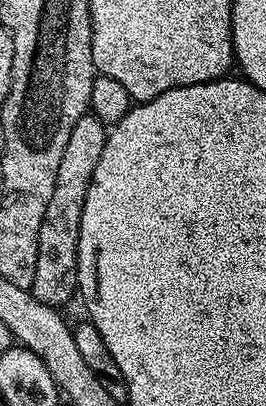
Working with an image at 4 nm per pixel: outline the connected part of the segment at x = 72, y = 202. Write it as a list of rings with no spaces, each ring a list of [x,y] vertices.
[[[89,113],[81,117],[78,125],[74,125],[74,129],[70,129],[70,141],[66,141],[66,150],[62,152],[62,165],[58,165],[58,181],[54,181],[54,197],[50,197],[50,205],[46,205],[46,217],[42,217],[42,229],[38,229],[38,265],[34,271],[34,281],[30,288],[32,296],[38,301],[49,303],[51,307],[57,309],[63,308],[63,303],[68,303],[72,299],[72,294],[77,294],[78,284],[76,278],[78,277],[78,237],[82,229],[82,205],[86,205],[86,193],[90,189],[90,181],[94,177],[94,168],[98,166],[98,157],[102,157],[102,149],[108,140],[108,131],[106,124],[98,121],[96,116]]]

